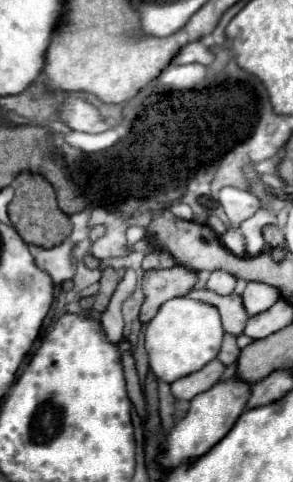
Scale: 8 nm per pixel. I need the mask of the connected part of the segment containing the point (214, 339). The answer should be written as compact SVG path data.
M187 297L169 299L161 305L157 315L147 323L145 349L149 355L149 369L163 383L173 383L179 377L191 375L217 357L223 335L225 333L215 307Z

